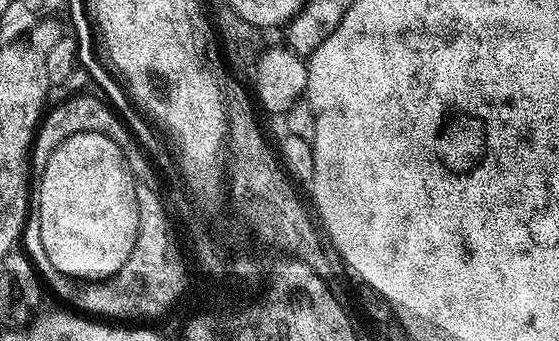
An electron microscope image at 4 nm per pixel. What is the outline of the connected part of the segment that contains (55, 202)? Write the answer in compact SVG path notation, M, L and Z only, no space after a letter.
M73 134L48 158L39 180L42 181L38 184L36 218L40 222L40 242L44 242L48 262L76 280L97 282L114 276L130 259L137 236L138 199L134 178L120 147L102 134Z

